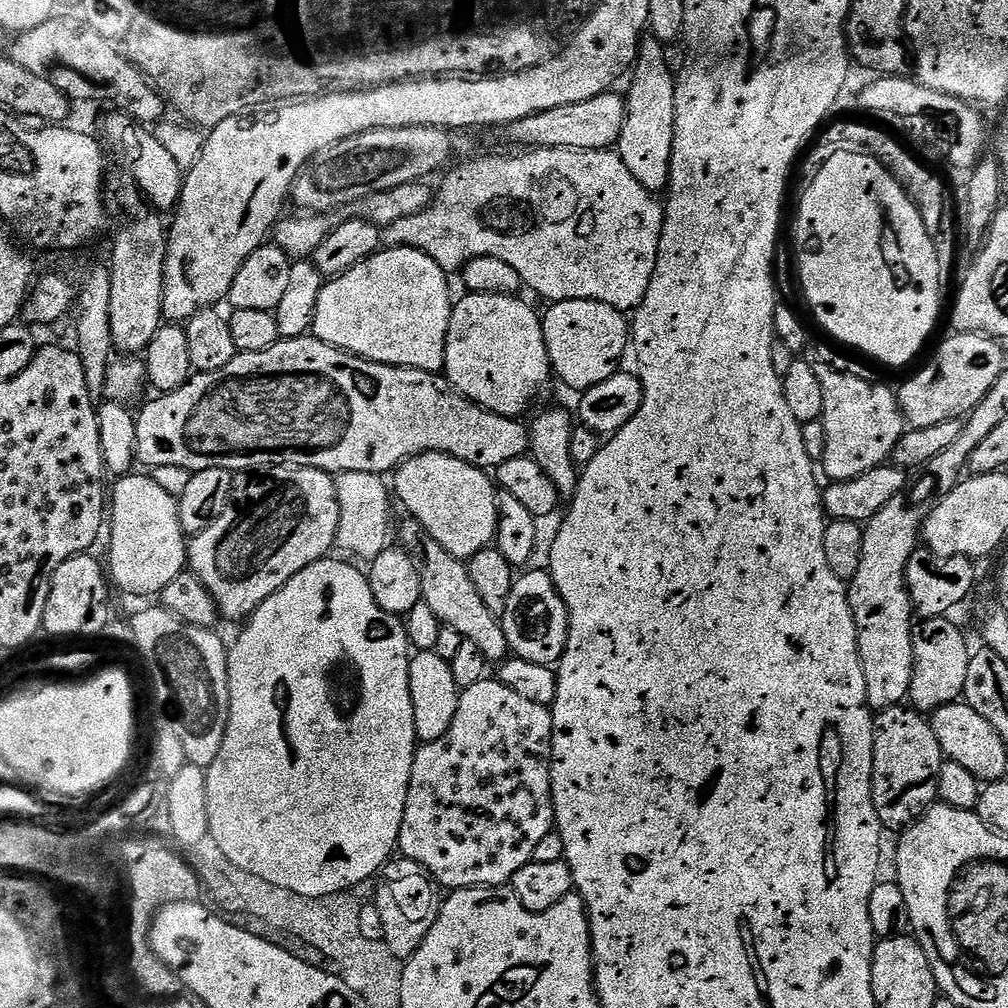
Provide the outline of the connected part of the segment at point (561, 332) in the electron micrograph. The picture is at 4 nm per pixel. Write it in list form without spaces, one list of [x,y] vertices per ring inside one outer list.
[[[558,300],[547,308],[542,316],[544,341],[557,381],[582,394],[618,371],[624,351],[630,348],[630,320],[625,313],[597,300]]]

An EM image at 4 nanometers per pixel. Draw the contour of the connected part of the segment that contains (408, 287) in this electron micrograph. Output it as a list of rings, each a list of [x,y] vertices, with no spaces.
[[[388,246],[367,256],[341,276],[331,277],[318,294],[318,306],[312,319],[311,335],[317,336],[335,348],[341,348],[351,356],[389,364],[399,368],[417,368],[437,374],[443,373],[446,342],[450,330],[450,318],[454,295],[448,289],[449,273],[434,258],[417,248]]]

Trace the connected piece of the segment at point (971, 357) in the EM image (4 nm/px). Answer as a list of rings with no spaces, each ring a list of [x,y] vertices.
[[[956,332],[940,344],[932,361],[898,388],[900,411],[912,428],[938,426],[938,422],[961,419],[984,398],[1006,367],[1005,345],[979,332]]]

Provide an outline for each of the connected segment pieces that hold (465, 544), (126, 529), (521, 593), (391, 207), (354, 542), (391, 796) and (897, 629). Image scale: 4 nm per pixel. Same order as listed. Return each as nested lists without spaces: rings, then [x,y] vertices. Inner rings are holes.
[[[423,452],[405,460],[395,469],[395,476],[395,499],[400,499],[407,515],[419,522],[430,538],[454,558],[467,562],[495,541],[500,513],[496,505],[498,488],[485,469],[475,468],[441,452]]]
[[[129,474],[127,476],[119,477],[115,481],[116,489],[111,489],[110,492],[110,532],[112,528],[112,541],[108,544],[108,560],[106,559],[106,568],[110,573],[110,580],[113,585],[116,584],[128,596],[152,596],[163,593],[166,586],[170,586],[170,582],[174,582],[174,578],[178,578],[178,574],[185,571],[188,563],[188,545],[189,541],[186,539],[186,533],[182,530],[182,522],[178,514],[178,500],[175,495],[172,496],[159,484],[156,480],[151,480],[148,476],[136,476],[137,474]]]
[[[547,571],[517,575],[502,617],[504,633],[513,657],[535,664],[559,665],[568,641],[568,608]]]
[[[415,180],[406,186],[394,186],[386,190],[378,190],[364,196],[361,200],[351,200],[348,204],[341,204],[335,210],[327,212],[297,211],[297,216],[285,215],[274,229],[274,242],[287,256],[293,258],[315,257],[318,246],[326,242],[326,238],[340,224],[348,220],[365,220],[371,224],[386,229],[402,218],[410,218],[415,212],[421,212],[432,202],[433,189],[427,183]]]
[[[341,472],[335,477],[340,512],[336,544],[342,551],[349,552],[344,554],[361,556],[364,562],[371,562],[389,543],[388,523],[392,520],[393,501],[389,485],[387,488],[380,480],[383,479],[374,472]]]
[[[332,559],[319,560],[310,566],[306,566],[306,570],[294,574],[294,578],[290,578],[290,582],[286,582],[286,586],[282,586],[273,596],[266,598],[266,602],[262,602],[256,607],[256,611],[248,617],[243,625],[243,628],[245,627],[244,633],[237,638],[236,645],[231,645],[228,648],[228,725],[226,726],[226,734],[222,742],[222,750],[218,750],[218,758],[214,758],[214,762],[206,770],[208,773],[208,785],[206,786],[206,794],[208,795],[208,830],[214,842],[221,847],[222,853],[226,854],[226,857],[234,866],[252,875],[257,875],[258,878],[262,878],[262,882],[270,882],[270,886],[282,886],[294,894],[305,896],[311,900],[317,900],[323,896],[339,896],[351,893],[353,890],[356,890],[352,888],[358,887],[359,884],[366,882],[368,884],[383,869],[384,865],[393,859],[400,842],[402,814],[406,810],[406,794],[410,786],[410,774],[412,773],[418,747],[416,731],[414,730],[414,706],[410,698],[410,674],[408,673],[410,645],[405,621],[401,617],[382,610],[382,606],[378,606],[378,602],[374,602],[374,594],[368,585],[368,577],[363,571],[359,572],[354,565],[347,564],[347,562],[352,563],[347,559],[344,559],[345,561]]]
[[[896,500],[887,502],[863,525],[862,563],[858,566],[858,574],[848,584],[848,601],[858,630],[858,650],[862,658],[862,670],[866,674],[866,698],[869,708],[873,710],[903,705],[908,700],[912,677],[914,613],[906,582],[906,566],[910,562],[910,554],[914,554],[921,543],[921,522],[928,517],[929,509],[896,508],[897,506]]]

